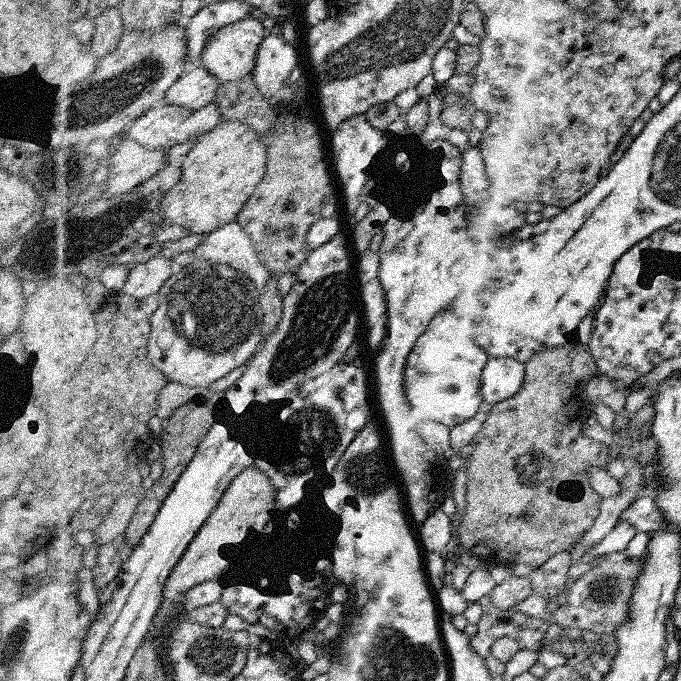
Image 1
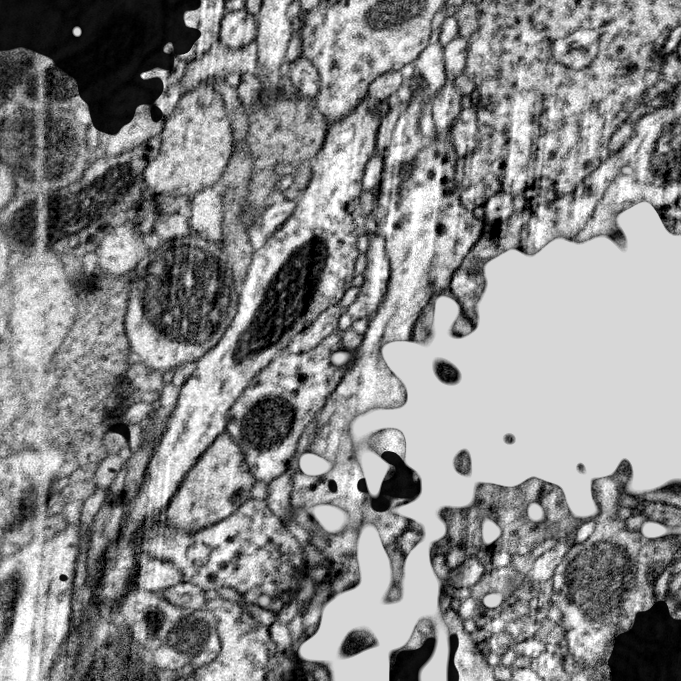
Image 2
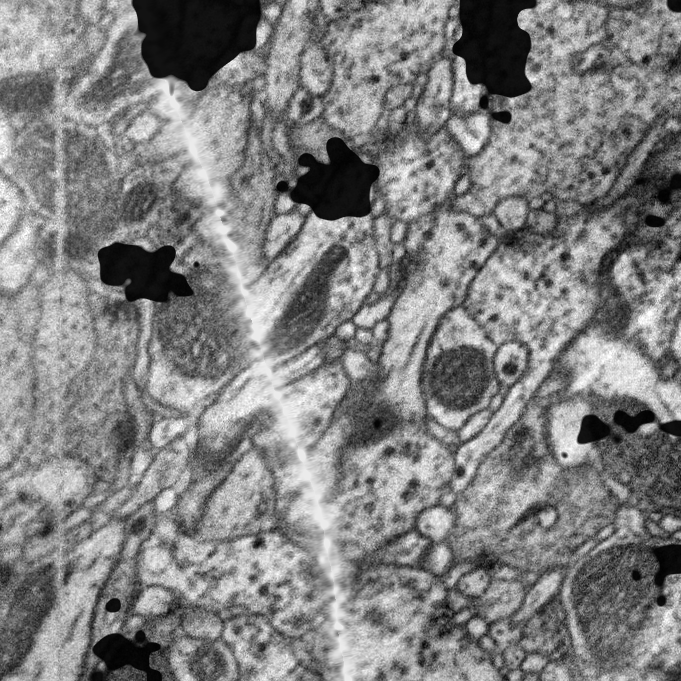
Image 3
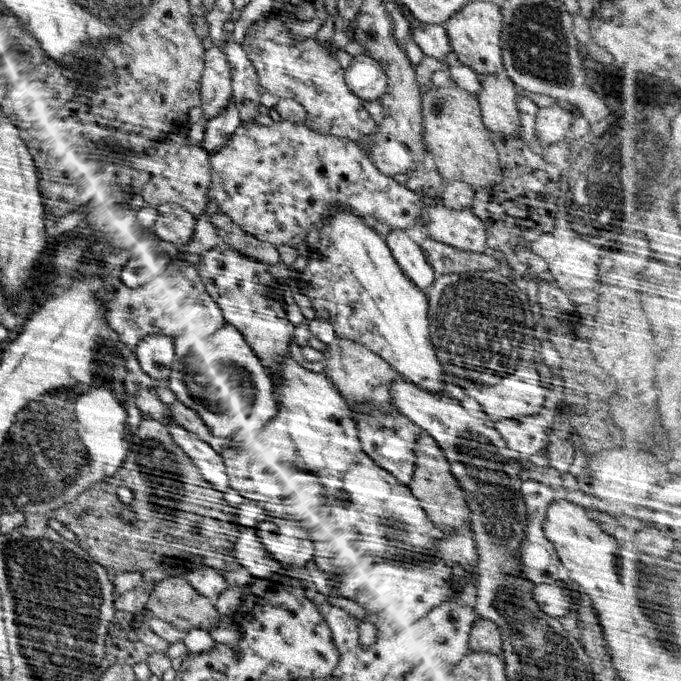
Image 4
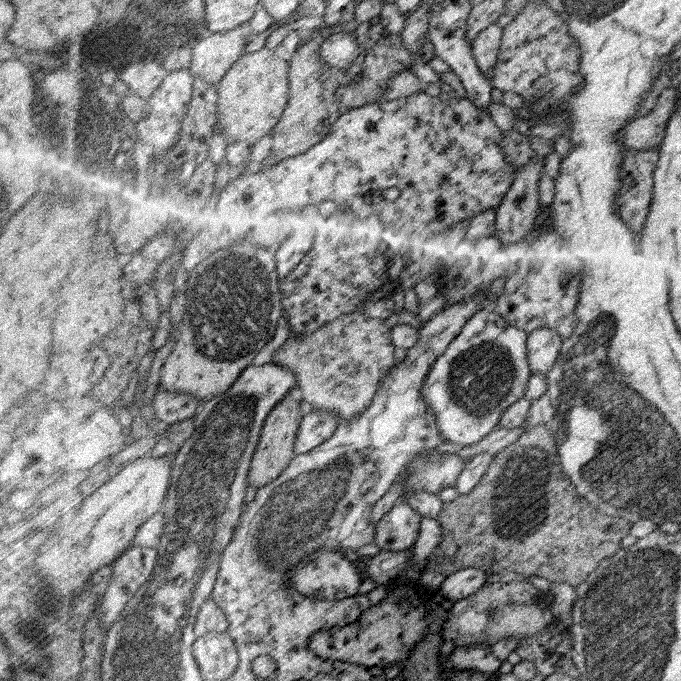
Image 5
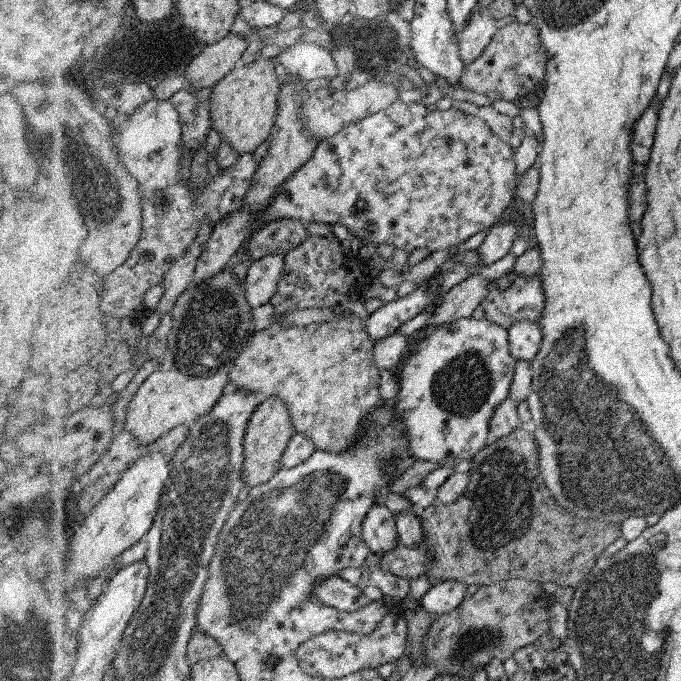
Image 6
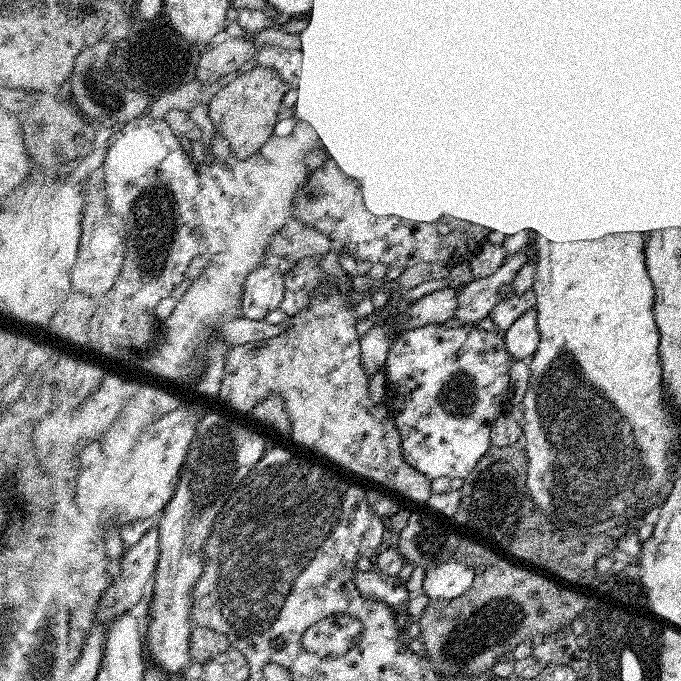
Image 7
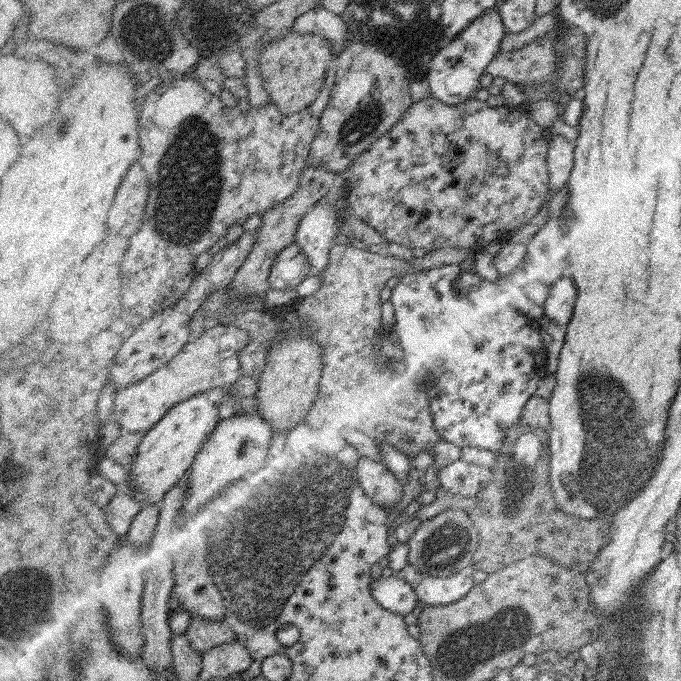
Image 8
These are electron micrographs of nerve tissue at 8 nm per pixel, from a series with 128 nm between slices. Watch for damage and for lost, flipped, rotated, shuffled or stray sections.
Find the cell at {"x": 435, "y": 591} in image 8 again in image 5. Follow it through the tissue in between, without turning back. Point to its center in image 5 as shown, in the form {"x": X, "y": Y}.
{"x": 469, "y": 582}

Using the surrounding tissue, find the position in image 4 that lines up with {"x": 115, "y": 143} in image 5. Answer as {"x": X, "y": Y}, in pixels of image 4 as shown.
{"x": 584, "y": 179}

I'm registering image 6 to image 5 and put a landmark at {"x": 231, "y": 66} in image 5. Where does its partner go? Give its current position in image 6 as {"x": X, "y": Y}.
{"x": 214, "y": 88}

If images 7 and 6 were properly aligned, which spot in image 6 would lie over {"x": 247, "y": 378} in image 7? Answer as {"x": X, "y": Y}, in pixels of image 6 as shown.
{"x": 253, "y": 362}

